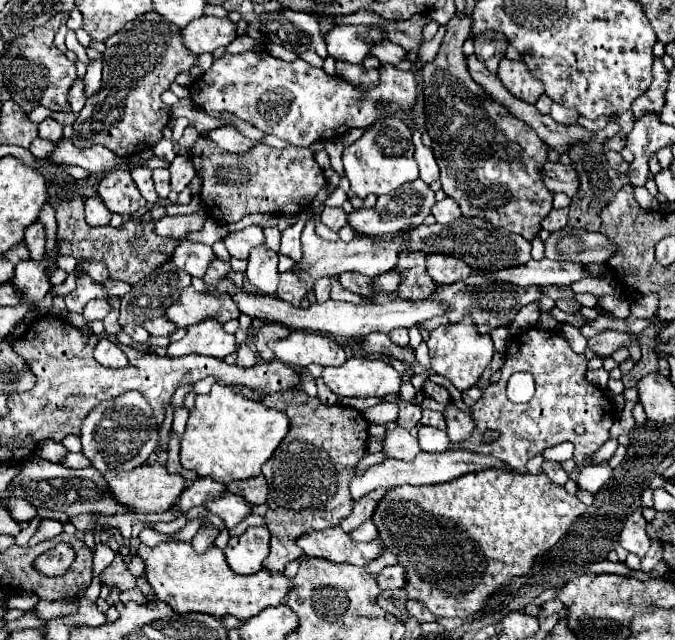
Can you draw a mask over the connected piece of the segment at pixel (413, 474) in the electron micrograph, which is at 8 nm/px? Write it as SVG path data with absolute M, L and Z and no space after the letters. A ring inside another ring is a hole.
M445 451L445 453L419 453L413 461L405 463L405 461L397 461L397 459L385 459L383 463L371 465L365 469L363 475L353 477L349 483L349 491L351 491L351 499L357 501L361 497L365 497L367 493L383 487L383 489L393 489L399 485L437 485L437 483L447 483L453 481L461 475L479 471L479 469L491 469L491 467L501 467L501 469L509 469L507 465L503 465L501 461L497 461L495 457L489 455L477 455L477 453L469 453L469 451Z

